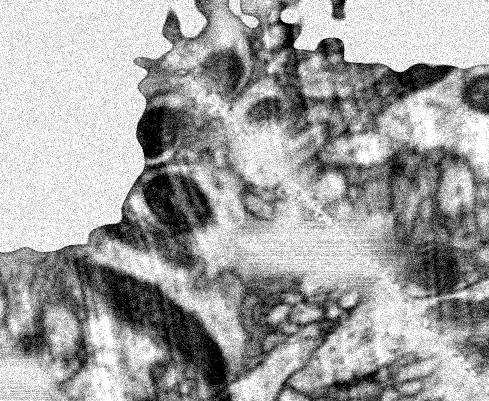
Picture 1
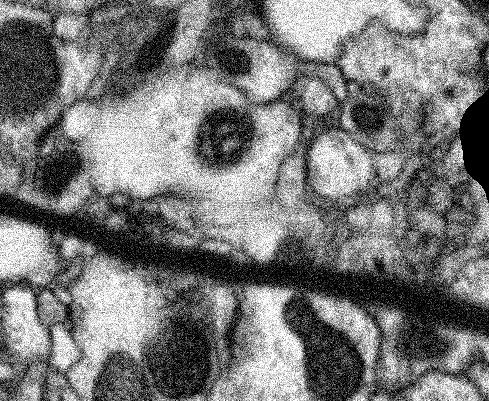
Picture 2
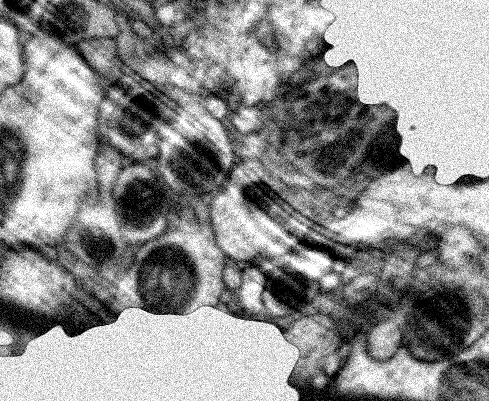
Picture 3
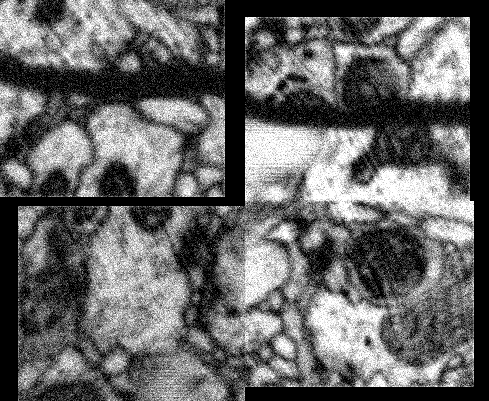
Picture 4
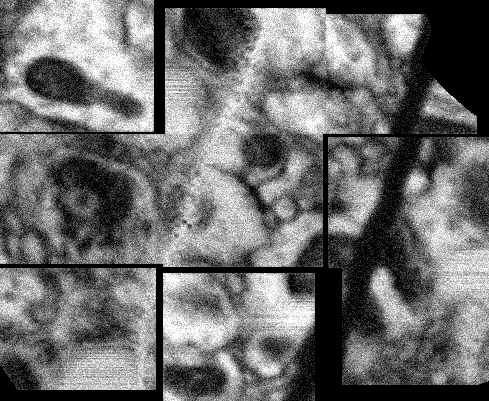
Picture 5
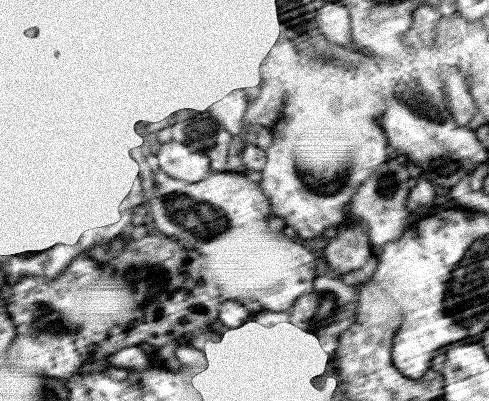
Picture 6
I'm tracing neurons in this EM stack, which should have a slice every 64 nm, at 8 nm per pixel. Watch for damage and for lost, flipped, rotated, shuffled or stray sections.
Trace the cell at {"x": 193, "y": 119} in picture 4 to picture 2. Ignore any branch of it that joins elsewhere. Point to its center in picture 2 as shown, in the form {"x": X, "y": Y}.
{"x": 290, "y": 184}

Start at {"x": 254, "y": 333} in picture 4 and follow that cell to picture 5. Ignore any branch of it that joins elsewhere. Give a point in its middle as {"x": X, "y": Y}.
{"x": 343, "y": 112}

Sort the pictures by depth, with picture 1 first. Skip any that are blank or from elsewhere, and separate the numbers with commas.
1, 3, 5, 6, 2, 4

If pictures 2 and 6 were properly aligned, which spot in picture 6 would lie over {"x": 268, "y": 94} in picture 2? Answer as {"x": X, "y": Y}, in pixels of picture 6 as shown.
{"x": 354, "y": 207}

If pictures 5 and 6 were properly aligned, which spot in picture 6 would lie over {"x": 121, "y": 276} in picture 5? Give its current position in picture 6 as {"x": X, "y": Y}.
{"x": 213, "y": 306}

